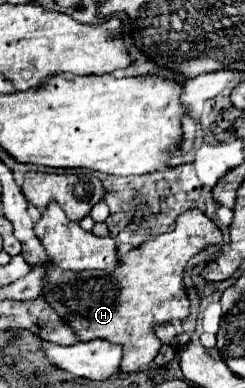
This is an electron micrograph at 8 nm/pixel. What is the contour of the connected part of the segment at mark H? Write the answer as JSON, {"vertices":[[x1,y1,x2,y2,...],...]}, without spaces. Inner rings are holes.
{"vertices":[[197,208,183,212,177,218,177,226,173,232,161,234,145,244,141,244,135,250,129,250,125,256,117,258,117,268,113,272,107,270,83,270,83,272,71,272,71,270,59,270,49,268,49,272,43,278,43,292,41,296,47,300,47,304,59,314,63,322,67,322,75,336,81,342,87,340,107,340,113,344,119,344,123,348,121,358,121,372,139,372,141,368,149,366,153,358,157,356,161,342,157,340,153,332,153,324,159,322,173,322,173,320,185,320,189,316,189,298,185,296,185,290,181,288,183,280,183,268,189,258,193,258,197,252,201,252,209,244,221,242,221,230]]}

